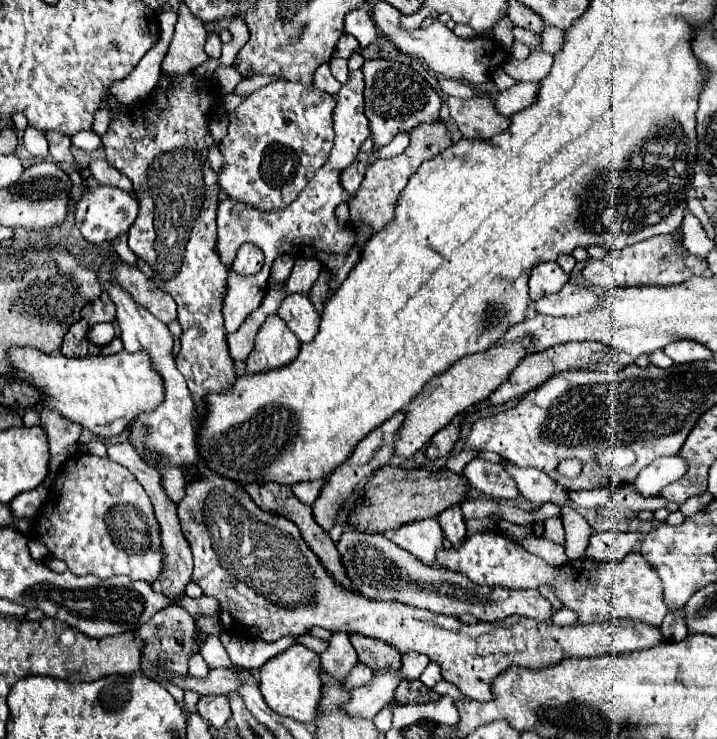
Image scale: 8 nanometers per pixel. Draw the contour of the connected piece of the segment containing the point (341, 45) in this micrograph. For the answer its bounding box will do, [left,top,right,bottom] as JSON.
[332,33,359,59]

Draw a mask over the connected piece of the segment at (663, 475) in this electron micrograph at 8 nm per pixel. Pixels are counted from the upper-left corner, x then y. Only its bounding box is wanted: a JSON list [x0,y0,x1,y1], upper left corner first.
[634,456,688,498]

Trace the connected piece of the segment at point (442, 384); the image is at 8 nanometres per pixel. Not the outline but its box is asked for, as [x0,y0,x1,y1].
[396,342,532,456]

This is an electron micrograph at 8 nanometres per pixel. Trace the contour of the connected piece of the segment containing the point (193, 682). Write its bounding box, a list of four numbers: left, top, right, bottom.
[170,670,240,696]

